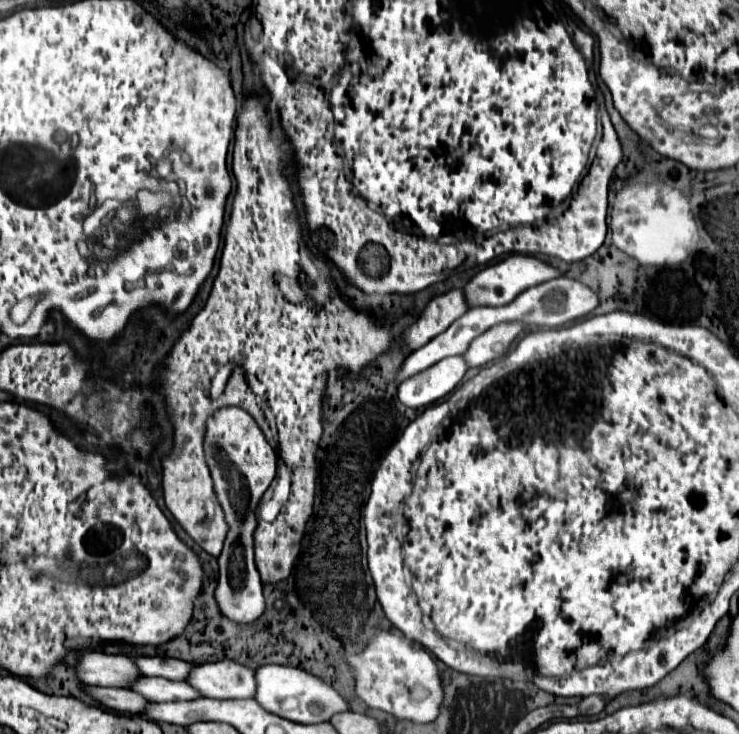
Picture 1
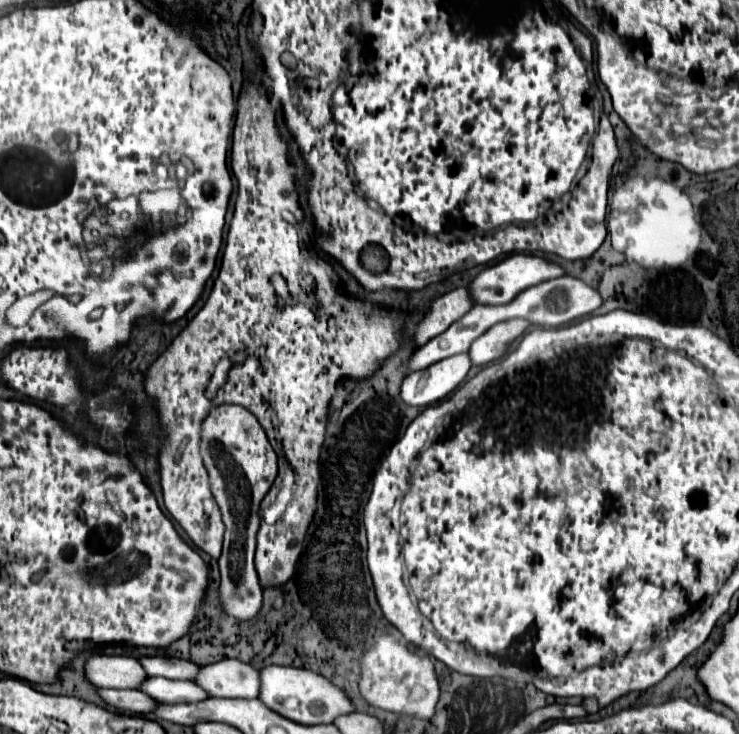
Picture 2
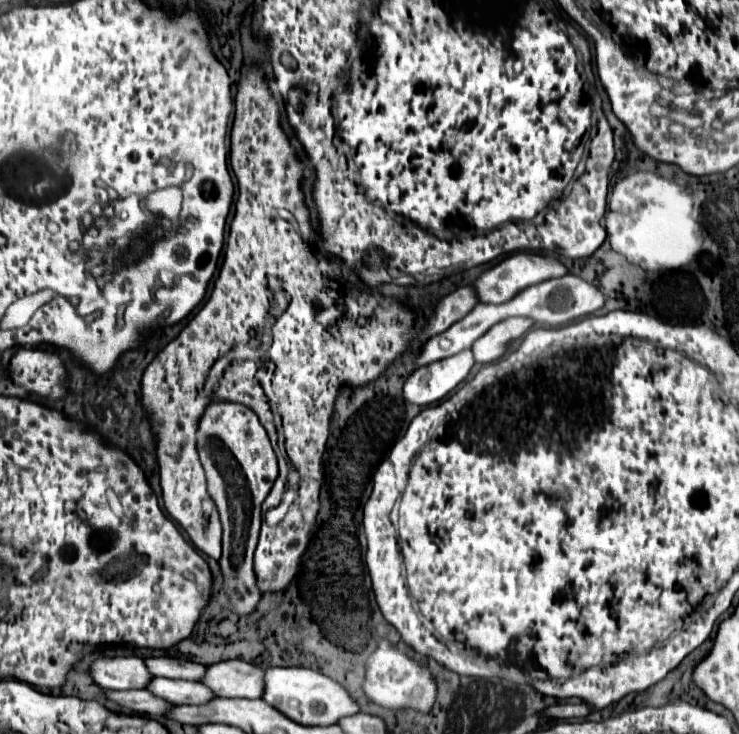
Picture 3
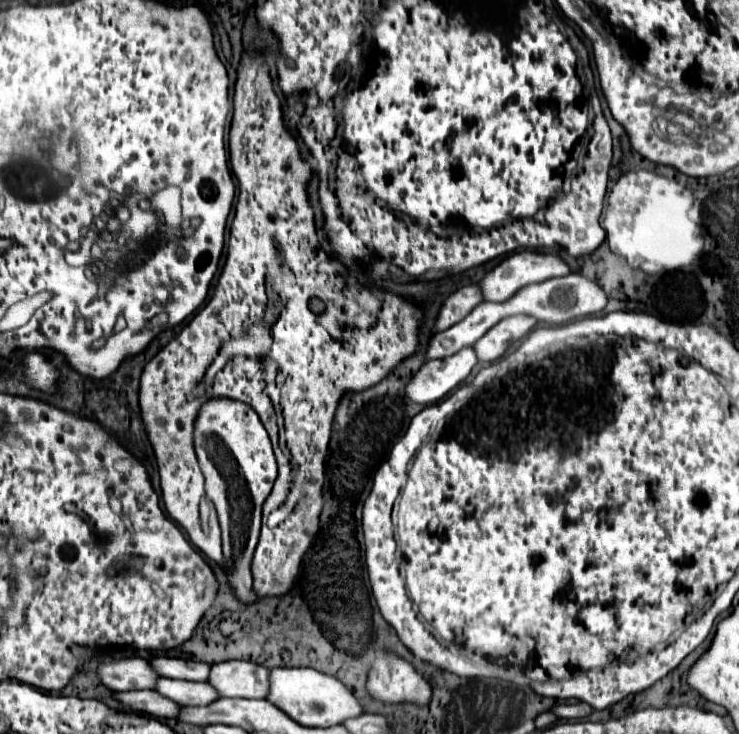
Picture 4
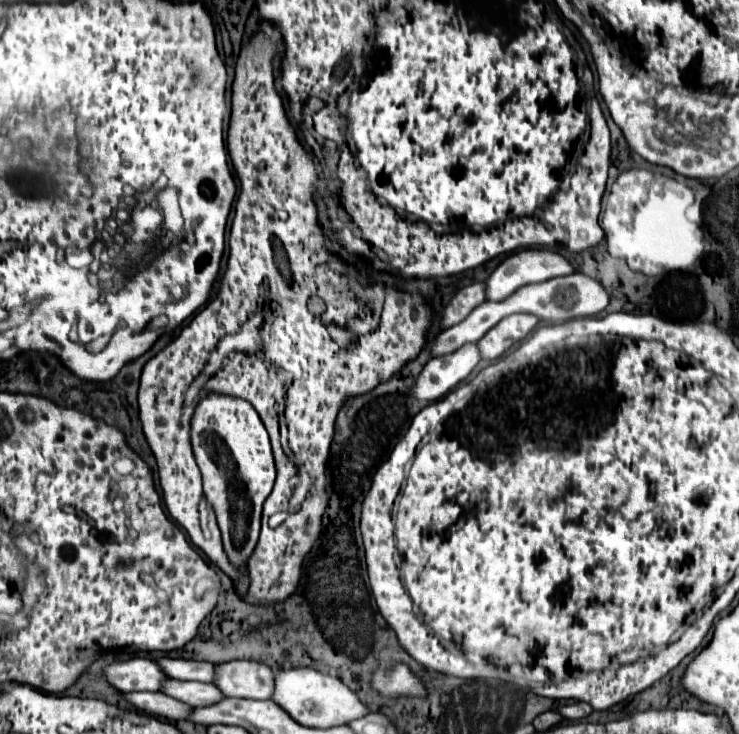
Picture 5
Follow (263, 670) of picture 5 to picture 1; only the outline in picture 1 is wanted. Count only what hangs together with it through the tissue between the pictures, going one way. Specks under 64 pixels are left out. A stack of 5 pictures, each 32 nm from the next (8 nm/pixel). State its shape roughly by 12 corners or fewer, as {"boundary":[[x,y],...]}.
{"boundary":[[234,660],[196,666],[206,698],[254,698],[256,674]]}

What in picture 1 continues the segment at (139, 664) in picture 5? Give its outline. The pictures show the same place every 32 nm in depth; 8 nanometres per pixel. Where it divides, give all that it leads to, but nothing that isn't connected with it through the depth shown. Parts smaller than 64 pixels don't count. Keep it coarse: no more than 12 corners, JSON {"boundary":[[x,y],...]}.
{"boundary":[[84,654],[88,686],[128,688],[142,672],[128,656]]}

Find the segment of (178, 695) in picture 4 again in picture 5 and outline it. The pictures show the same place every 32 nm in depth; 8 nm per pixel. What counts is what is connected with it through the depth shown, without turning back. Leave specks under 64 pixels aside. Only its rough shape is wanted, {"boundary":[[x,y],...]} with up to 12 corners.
{"boundary":[[166,680],[164,694],[192,708],[226,696],[216,684]]}

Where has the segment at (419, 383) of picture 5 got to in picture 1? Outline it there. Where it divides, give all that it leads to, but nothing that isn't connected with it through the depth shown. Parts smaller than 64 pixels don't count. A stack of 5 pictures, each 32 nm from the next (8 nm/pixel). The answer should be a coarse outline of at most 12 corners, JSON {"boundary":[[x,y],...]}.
{"boundary":[[464,356],[404,380],[398,398],[410,408],[430,406],[460,384]]}

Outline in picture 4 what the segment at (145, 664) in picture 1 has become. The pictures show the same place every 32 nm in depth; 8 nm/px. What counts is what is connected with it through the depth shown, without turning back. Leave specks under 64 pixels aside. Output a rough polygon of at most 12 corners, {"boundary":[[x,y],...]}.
{"boundary":[[154,658],[164,678],[208,680],[210,664],[182,658]]}

